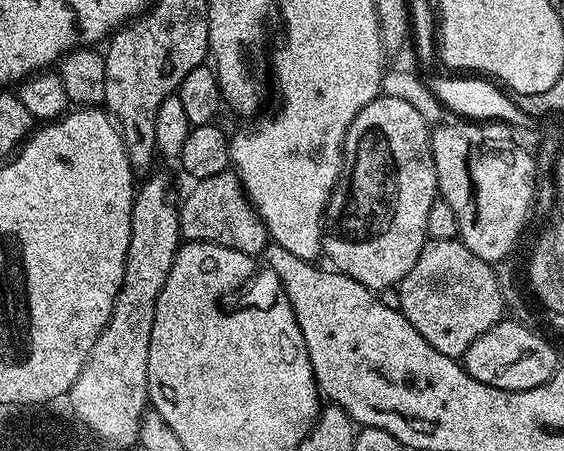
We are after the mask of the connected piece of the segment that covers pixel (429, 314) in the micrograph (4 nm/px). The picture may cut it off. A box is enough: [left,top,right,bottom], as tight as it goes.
[397,238,505,357]

